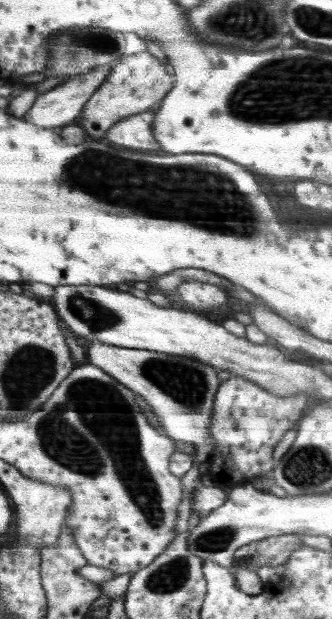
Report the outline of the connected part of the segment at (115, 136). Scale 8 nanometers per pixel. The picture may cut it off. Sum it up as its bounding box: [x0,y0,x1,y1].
[109,108,160,150]

